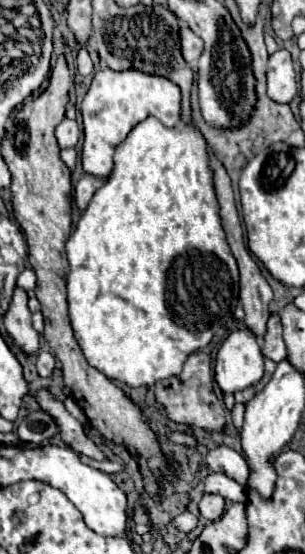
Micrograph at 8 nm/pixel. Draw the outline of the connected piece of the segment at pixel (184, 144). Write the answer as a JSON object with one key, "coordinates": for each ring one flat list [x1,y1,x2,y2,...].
{"coordinates":[[145,118,131,130,131,134,117,146,115,150,115,168,111,178,95,192,91,198,87,210,81,214,75,232,67,240,67,258,69,258,69,274,67,274,67,302,69,302,69,320,75,332,75,338,91,366,95,366,99,372,103,372,107,378,123,382,131,388,139,386,155,386,163,378,179,376,181,366,187,360,189,354,205,348,211,338,217,332,217,318,219,328,221,320,225,322,233,316,233,308,237,302,239,292,239,272,237,262,229,250,229,244,225,240,225,232,221,228,219,218,219,204,213,190,213,174,207,166,207,142,199,134,195,126,181,124,179,128,165,128,157,118]]}

